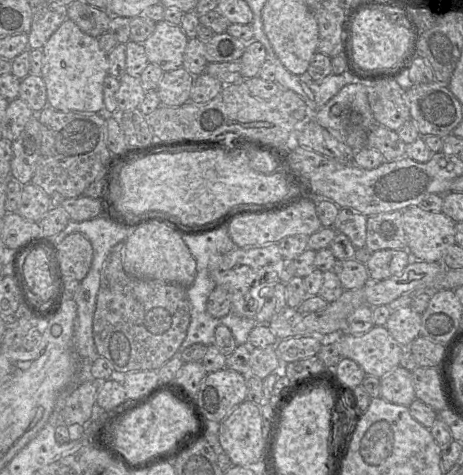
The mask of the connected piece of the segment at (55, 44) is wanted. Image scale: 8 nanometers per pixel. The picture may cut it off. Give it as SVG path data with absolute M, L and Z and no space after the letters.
M67 18L50 36L42 48L41 77L46 86L47 105L62 112L98 113L104 108L103 87L108 76L108 59L99 46L98 38L83 32Z

